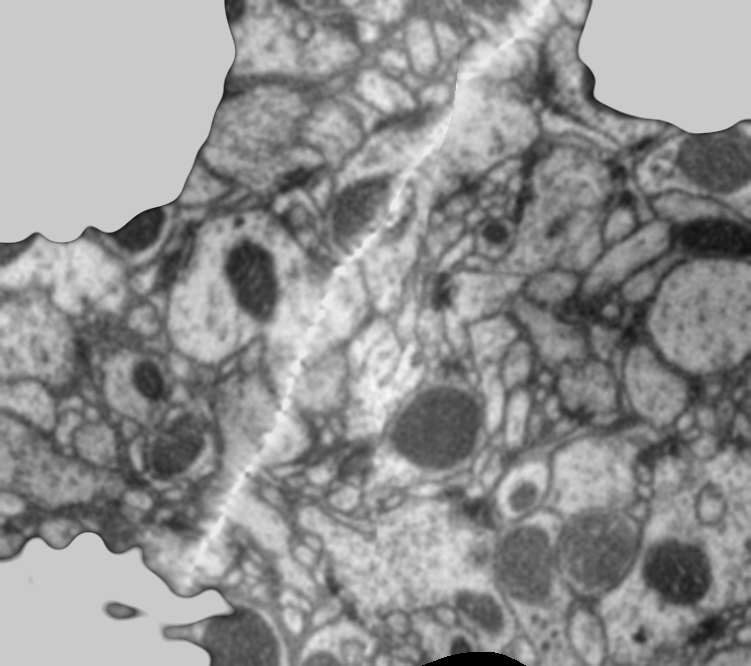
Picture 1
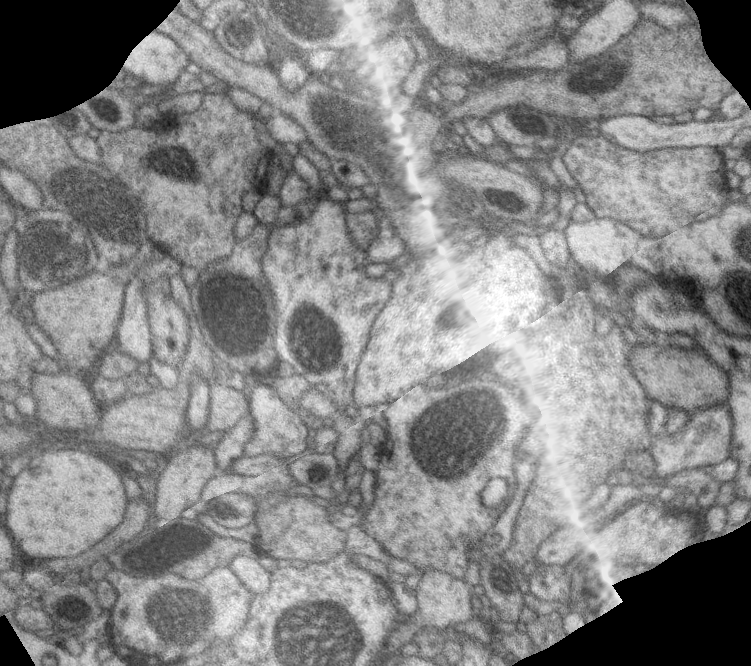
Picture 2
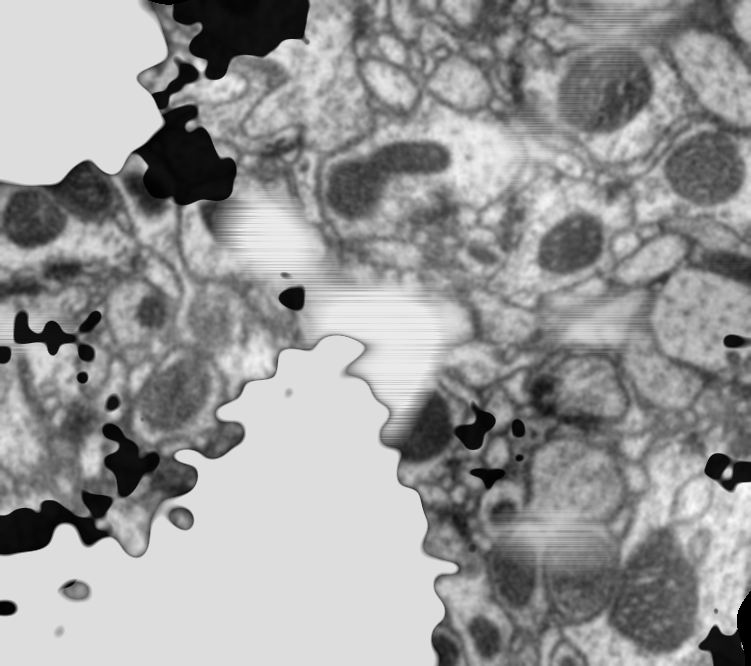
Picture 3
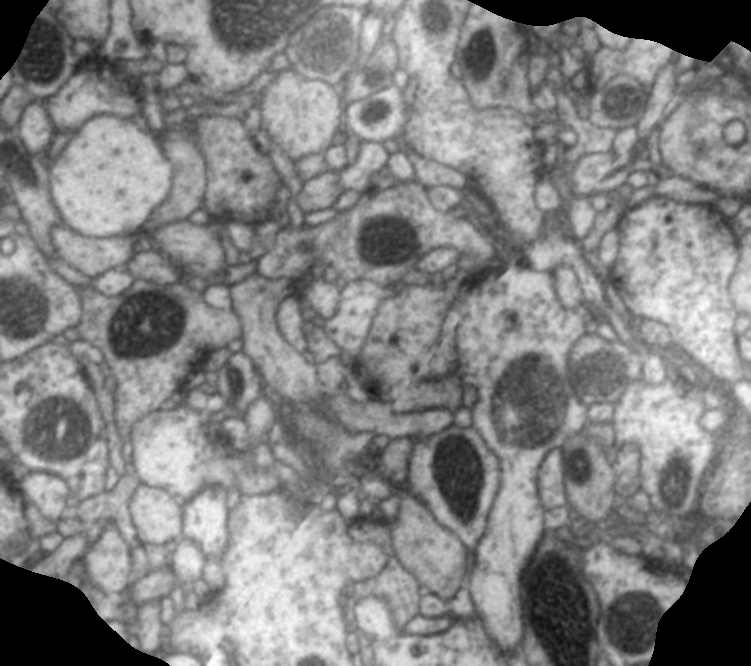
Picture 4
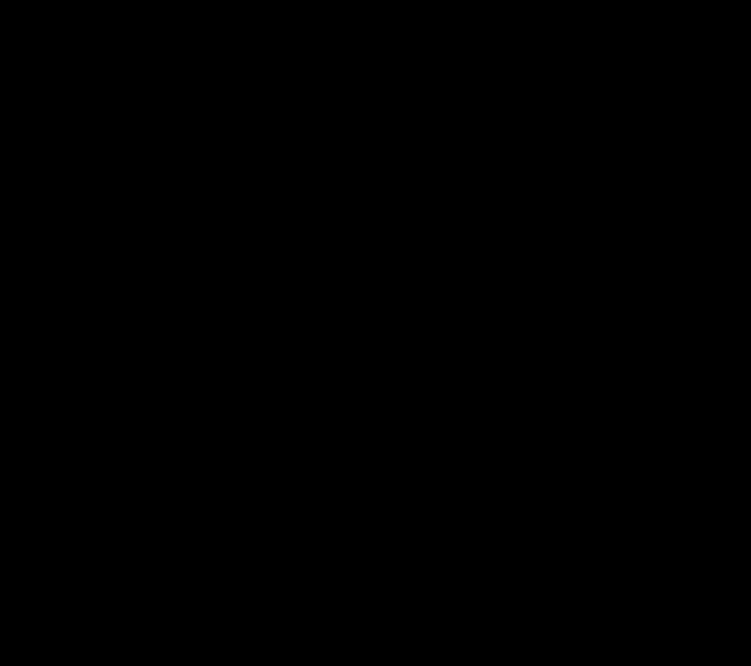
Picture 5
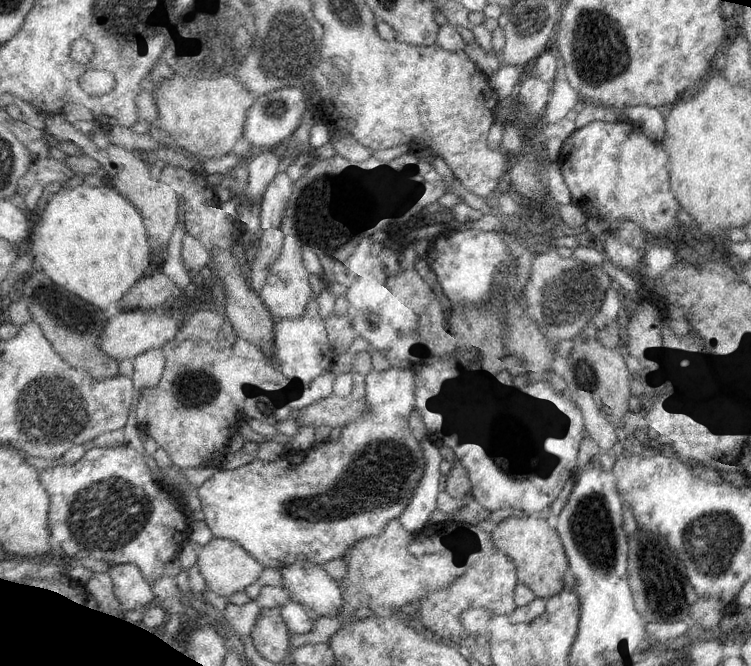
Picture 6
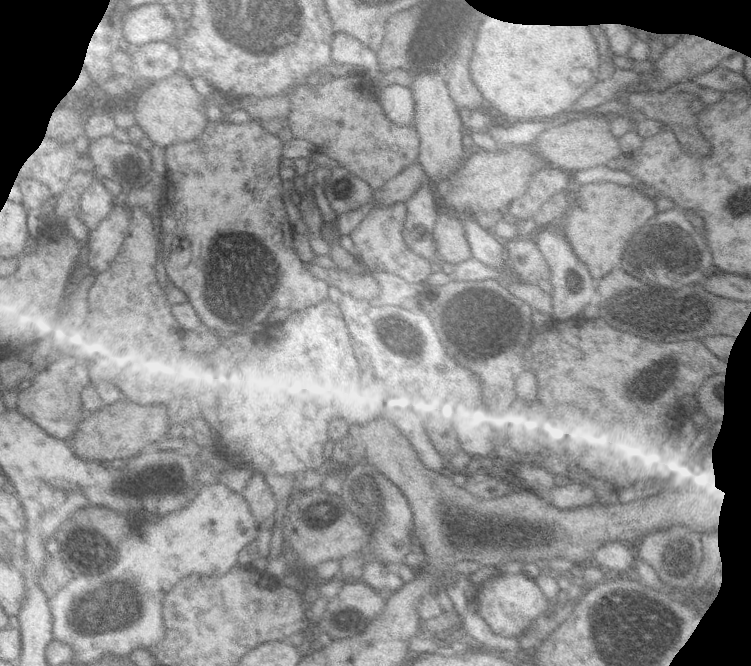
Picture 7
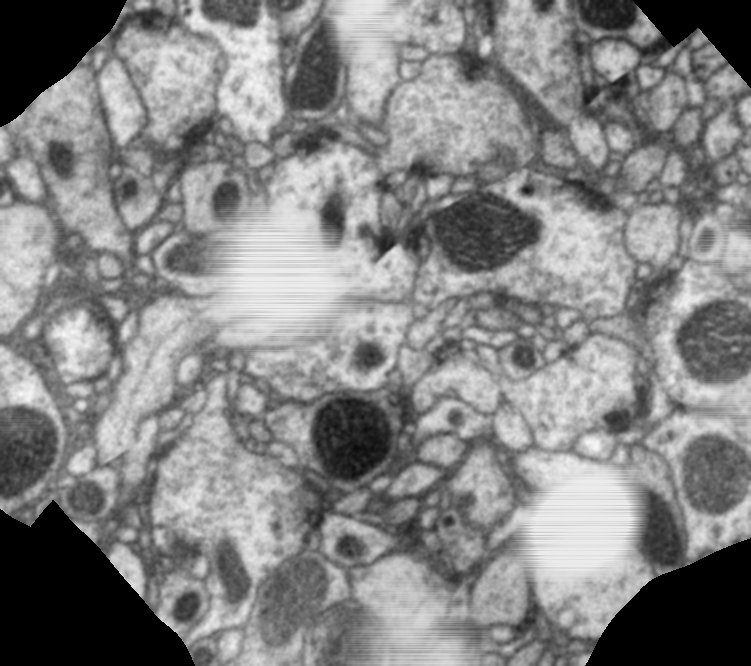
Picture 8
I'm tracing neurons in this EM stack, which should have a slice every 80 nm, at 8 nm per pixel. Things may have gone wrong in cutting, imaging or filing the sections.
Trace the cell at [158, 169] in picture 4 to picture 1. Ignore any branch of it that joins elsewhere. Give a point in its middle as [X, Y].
[709, 314]

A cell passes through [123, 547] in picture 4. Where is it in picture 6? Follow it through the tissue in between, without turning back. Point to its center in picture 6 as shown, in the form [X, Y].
[206, 646]

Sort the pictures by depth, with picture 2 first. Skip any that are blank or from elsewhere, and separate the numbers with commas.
2, 7, 8, 1, 6, 3, 4

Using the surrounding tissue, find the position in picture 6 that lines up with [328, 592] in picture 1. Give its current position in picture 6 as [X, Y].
[499, 95]

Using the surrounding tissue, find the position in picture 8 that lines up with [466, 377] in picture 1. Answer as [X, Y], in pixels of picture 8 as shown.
[403, 421]

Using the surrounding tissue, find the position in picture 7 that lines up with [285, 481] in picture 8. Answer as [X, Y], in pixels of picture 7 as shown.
[550, 366]

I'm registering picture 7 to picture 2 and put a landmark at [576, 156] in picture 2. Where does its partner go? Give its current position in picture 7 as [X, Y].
[296, 610]

